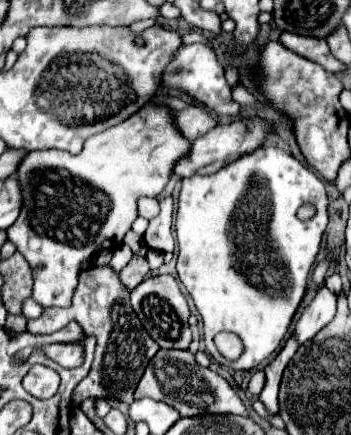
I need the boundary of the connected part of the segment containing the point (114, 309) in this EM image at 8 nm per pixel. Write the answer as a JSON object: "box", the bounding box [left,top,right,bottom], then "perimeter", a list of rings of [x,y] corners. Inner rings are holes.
{"box":[27,266,159,404],"perimeter":[[[95,266],[79,274],[79,286],[73,294],[69,308],[45,308],[35,320],[27,320],[27,332],[47,334],[66,326],[71,320],[81,324],[85,336],[97,338],[95,360],[87,378],[83,378],[73,390],[73,402],[81,404],[85,398],[117,398],[127,404],[133,402],[133,392],[143,376],[147,362],[157,354],[159,346],[139,324],[131,304],[129,290],[121,284],[119,274],[107,266]]]}

